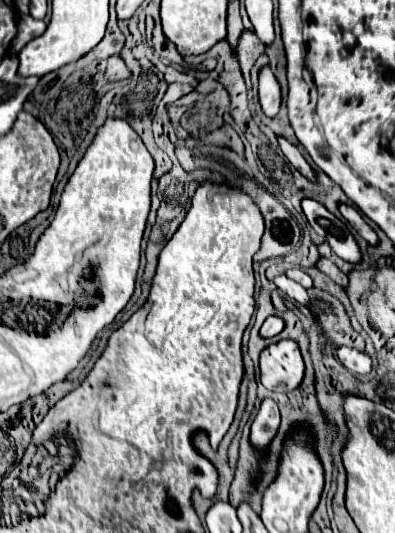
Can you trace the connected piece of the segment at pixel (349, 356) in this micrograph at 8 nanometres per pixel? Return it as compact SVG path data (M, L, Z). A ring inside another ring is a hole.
M340 347L340 349L336 351L336 355L338 355L338 361L340 361L348 371L352 371L354 375L366 375L366 373L370 373L370 369L372 369L370 357L368 357L366 353L362 353L362 351L358 351L358 349Z

